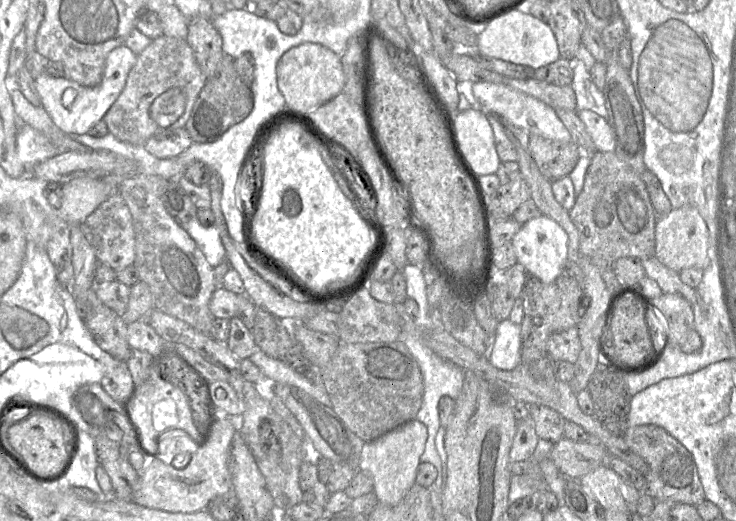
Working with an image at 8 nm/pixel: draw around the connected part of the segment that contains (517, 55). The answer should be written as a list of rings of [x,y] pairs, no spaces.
[[[523,9],[513,10],[478,29],[477,56],[537,69],[556,61],[560,54],[548,23],[533,17]]]

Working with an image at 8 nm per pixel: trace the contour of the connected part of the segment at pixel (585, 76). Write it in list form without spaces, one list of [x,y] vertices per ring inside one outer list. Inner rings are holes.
[[[573,58],[570,61],[573,70],[573,78],[570,86],[574,90],[576,97],[575,111],[591,110],[606,120],[608,113],[604,96],[602,91],[593,83],[590,71],[579,59]]]

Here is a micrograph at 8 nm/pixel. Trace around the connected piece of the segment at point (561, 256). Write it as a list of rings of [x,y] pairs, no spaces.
[[[539,214],[522,224],[512,237],[517,263],[544,283],[553,282],[564,270],[568,258],[568,235],[563,227],[551,217]]]

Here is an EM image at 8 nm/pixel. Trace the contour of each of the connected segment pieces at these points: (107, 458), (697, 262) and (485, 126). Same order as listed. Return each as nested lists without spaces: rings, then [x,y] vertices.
[[[90,383],[82,385],[73,394],[73,410],[78,414],[78,427],[95,439],[98,461],[111,479],[111,497],[131,501],[140,472],[132,467],[128,454],[130,450],[136,449],[136,446],[143,446],[124,405],[106,393],[100,383]]]
[[[686,205],[658,216],[655,224],[655,258],[678,273],[687,268],[705,269],[709,263],[709,229],[698,210]]]
[[[480,107],[454,113],[455,135],[461,152],[478,176],[496,173],[497,155],[492,128]]]

